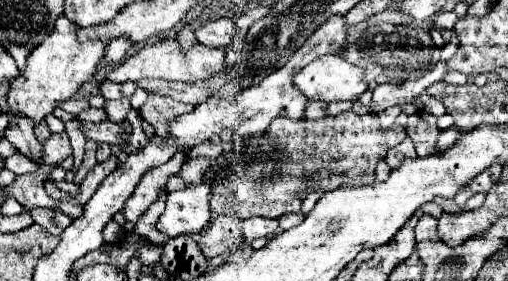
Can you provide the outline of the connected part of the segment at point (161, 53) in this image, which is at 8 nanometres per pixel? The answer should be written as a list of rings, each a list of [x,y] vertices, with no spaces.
[[[167,38],[167,40],[157,42],[153,46],[145,46],[143,50],[133,54],[121,66],[111,70],[107,74],[107,80],[117,82],[117,84],[139,82],[139,80],[149,80],[149,78],[153,78],[153,80],[177,80],[177,82],[199,82],[199,80],[205,80],[205,78],[219,74],[223,70],[223,66],[225,66],[225,50],[197,44],[191,50],[181,52],[175,38]]]

